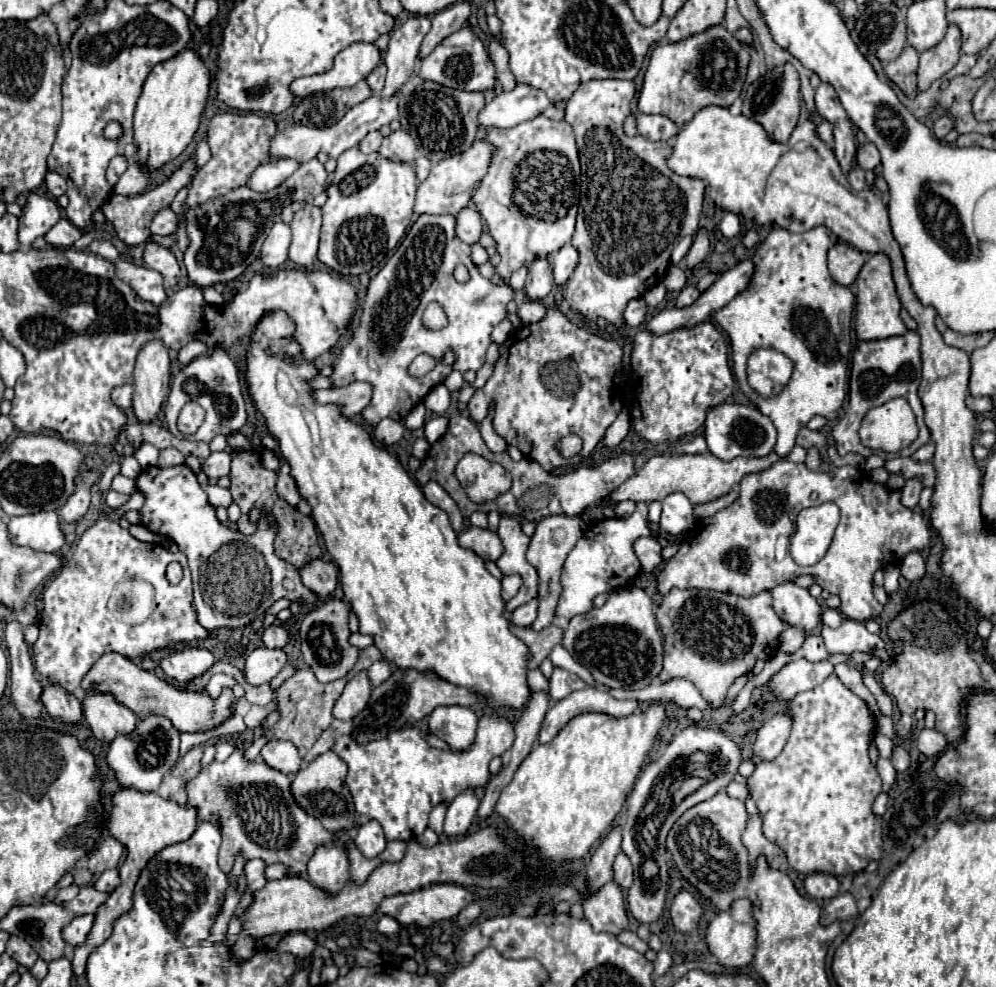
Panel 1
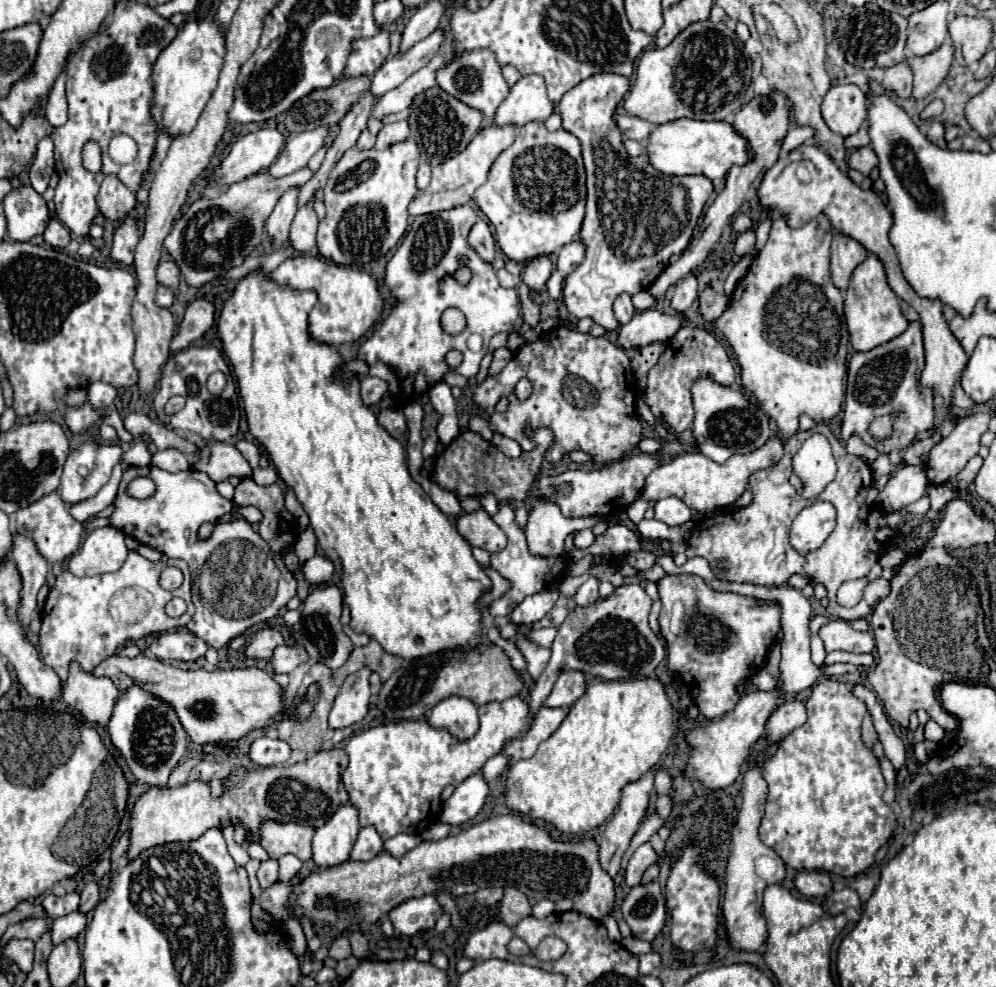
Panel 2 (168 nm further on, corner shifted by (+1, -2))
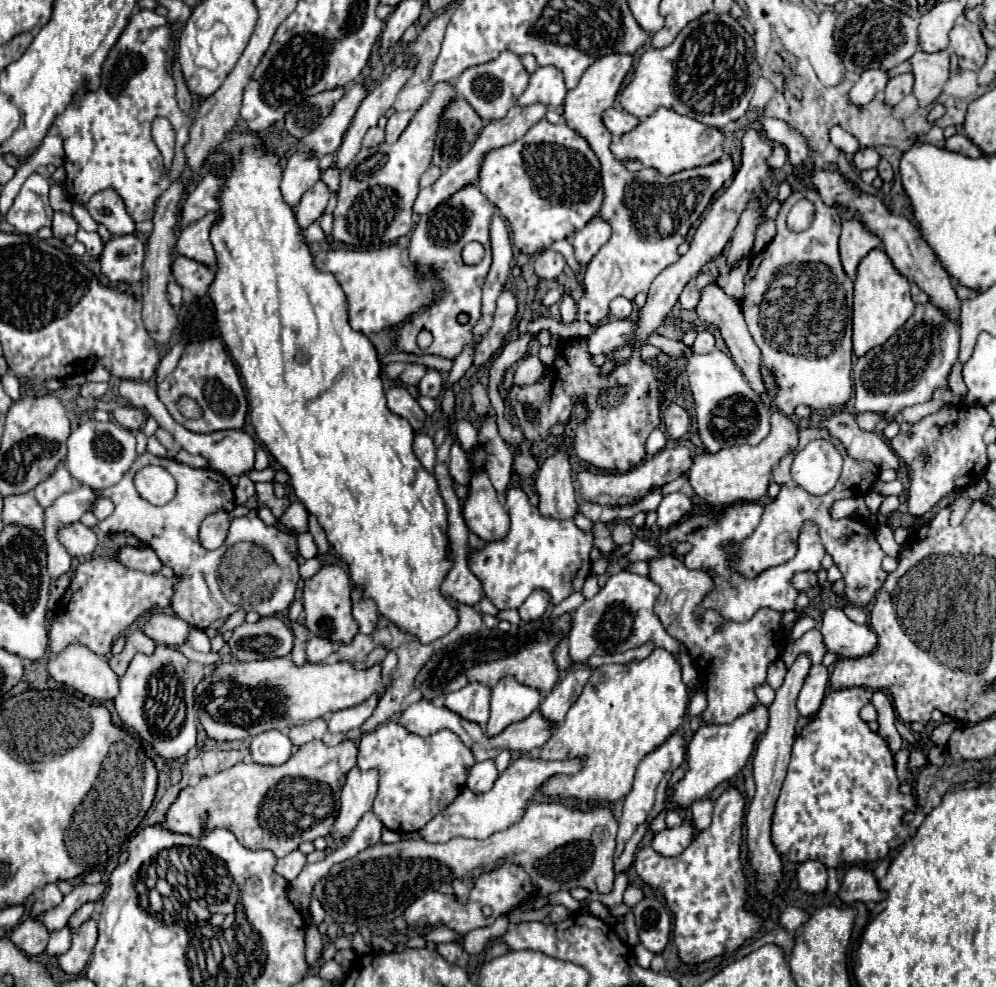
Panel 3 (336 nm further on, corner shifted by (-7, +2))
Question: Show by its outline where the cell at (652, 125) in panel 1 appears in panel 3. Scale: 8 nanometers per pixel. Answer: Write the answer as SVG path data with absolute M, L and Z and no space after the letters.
M610 107L602 113L602 121L604 121L606 129L612 133L612 137L620 137L620 135L632 131L640 123L640 119L632 117L630 113L626 113L622 109L614 109L614 107Z

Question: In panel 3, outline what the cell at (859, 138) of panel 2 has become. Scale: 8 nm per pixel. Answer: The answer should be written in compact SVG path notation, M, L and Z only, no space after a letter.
M834 125L834 127L830 129L830 141L832 141L840 151L844 151L844 153L848 153L848 155L854 155L856 149L860 147L858 141L856 141L850 133L846 133L842 127L838 127L838 125Z

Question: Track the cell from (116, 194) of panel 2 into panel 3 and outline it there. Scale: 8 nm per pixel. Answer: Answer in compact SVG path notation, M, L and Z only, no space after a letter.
M112 189L94 193L90 197L90 201L86 203L86 209L88 209L90 217L96 223L106 225L112 235L134 233L134 221L132 221L132 217L128 217L128 213L124 209L124 201L120 201L120 197L116 197L116 193L112 193Z

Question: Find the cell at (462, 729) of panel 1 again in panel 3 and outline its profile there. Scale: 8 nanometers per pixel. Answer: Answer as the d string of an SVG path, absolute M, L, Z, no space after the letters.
M472 683L464 689L452 691L446 695L446 707L454 713L460 713L462 717L468 717L468 721L476 721L478 725L488 723L490 715L490 687Z

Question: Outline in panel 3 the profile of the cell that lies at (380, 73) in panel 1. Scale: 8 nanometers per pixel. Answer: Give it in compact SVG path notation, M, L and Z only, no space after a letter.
M330 167L322 173L322 181L330 187L332 193L338 193L338 187L340 187L340 173L336 167Z

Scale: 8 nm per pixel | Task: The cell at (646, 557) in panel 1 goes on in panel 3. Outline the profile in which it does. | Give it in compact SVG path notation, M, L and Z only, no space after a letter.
M618 523L614 529L612 529L612 539L618 543L618 545L624 545L624 543L630 543L634 539L634 533L632 533L632 527L628 523Z

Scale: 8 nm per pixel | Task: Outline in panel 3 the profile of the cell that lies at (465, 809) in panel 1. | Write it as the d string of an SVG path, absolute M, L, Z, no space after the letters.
M492 759L490 761L482 761L482 763L476 763L470 769L466 787L470 787L472 791L478 791L478 793L484 793L494 785L496 777L498 777L498 771L496 771L494 761Z

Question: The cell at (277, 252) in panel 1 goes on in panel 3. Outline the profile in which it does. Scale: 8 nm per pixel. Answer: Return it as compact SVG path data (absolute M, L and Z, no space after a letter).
M306 151L294 153L284 169L280 187L288 205L294 207L296 201L300 201L300 197L304 195L304 189L308 189L308 185L314 185L318 179L320 179L318 157Z

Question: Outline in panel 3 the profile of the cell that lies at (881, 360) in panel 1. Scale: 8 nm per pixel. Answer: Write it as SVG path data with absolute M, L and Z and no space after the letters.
M918 303L914 315L880 347L862 355L854 365L856 411L874 411L894 419L908 405L930 401L936 387L948 387L948 373L958 359L958 325L940 307Z

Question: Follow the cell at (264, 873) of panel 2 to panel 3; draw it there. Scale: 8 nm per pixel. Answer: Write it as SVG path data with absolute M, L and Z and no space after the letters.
M296 849L296 851L288 853L286 857L278 859L276 873L282 875L282 877L286 877L288 881L294 881L300 875L300 871L306 867L306 863L308 863L306 861L306 855L300 849Z

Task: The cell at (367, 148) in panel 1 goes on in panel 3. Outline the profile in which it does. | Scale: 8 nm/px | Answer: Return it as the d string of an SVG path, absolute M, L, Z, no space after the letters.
M372 127L372 129L366 133L362 145L364 145L364 147L374 147L374 145L380 145L382 141L384 141L384 131L382 131L380 127Z

